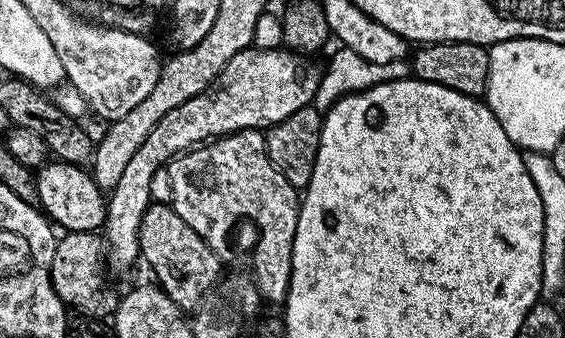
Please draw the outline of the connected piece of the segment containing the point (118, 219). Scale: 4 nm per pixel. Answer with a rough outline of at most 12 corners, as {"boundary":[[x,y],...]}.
{"boundary":[[252,45],[170,109],[110,190],[105,259],[140,258],[153,173],[314,104],[320,68]]}

